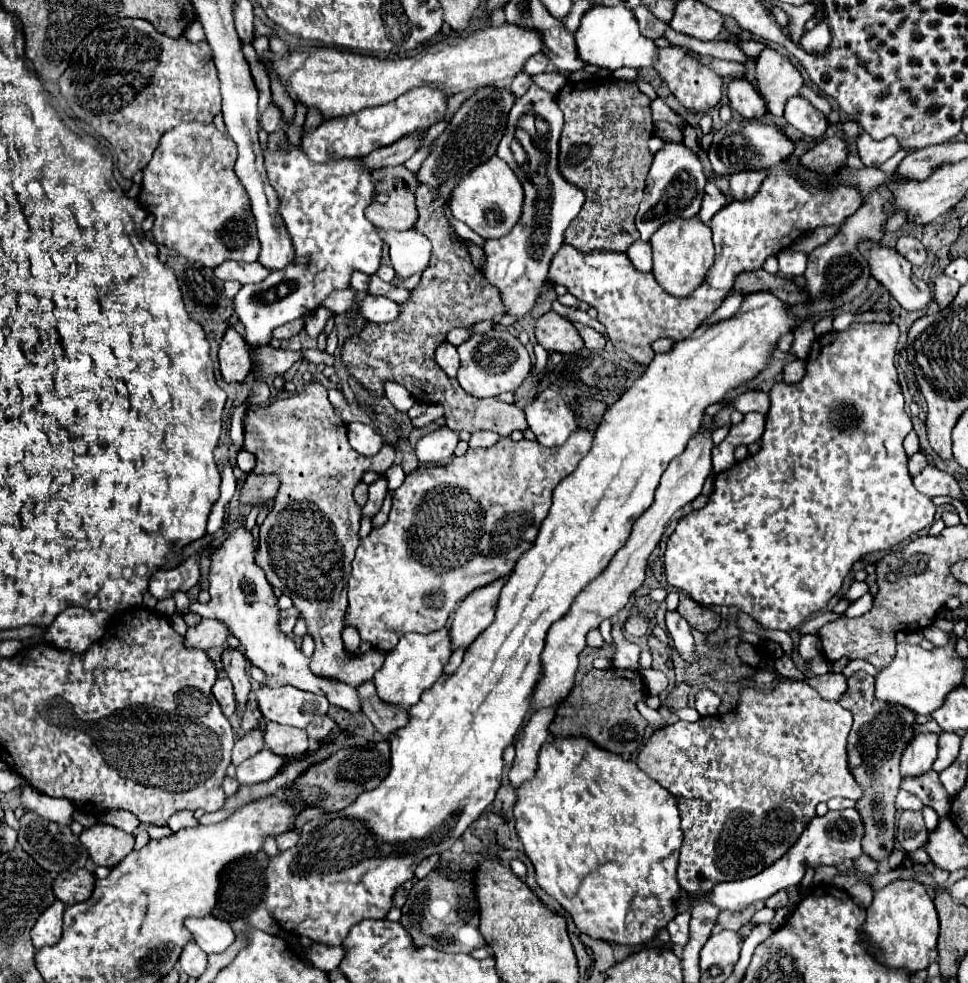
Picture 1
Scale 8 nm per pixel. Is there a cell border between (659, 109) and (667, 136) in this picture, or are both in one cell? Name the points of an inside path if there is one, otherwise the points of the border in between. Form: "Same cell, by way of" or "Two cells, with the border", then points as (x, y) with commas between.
Two cells, with the border (655, 123), (669, 122), (670, 124), (672, 124), (672, 126), (679, 127), (679, 131), (683, 133)

